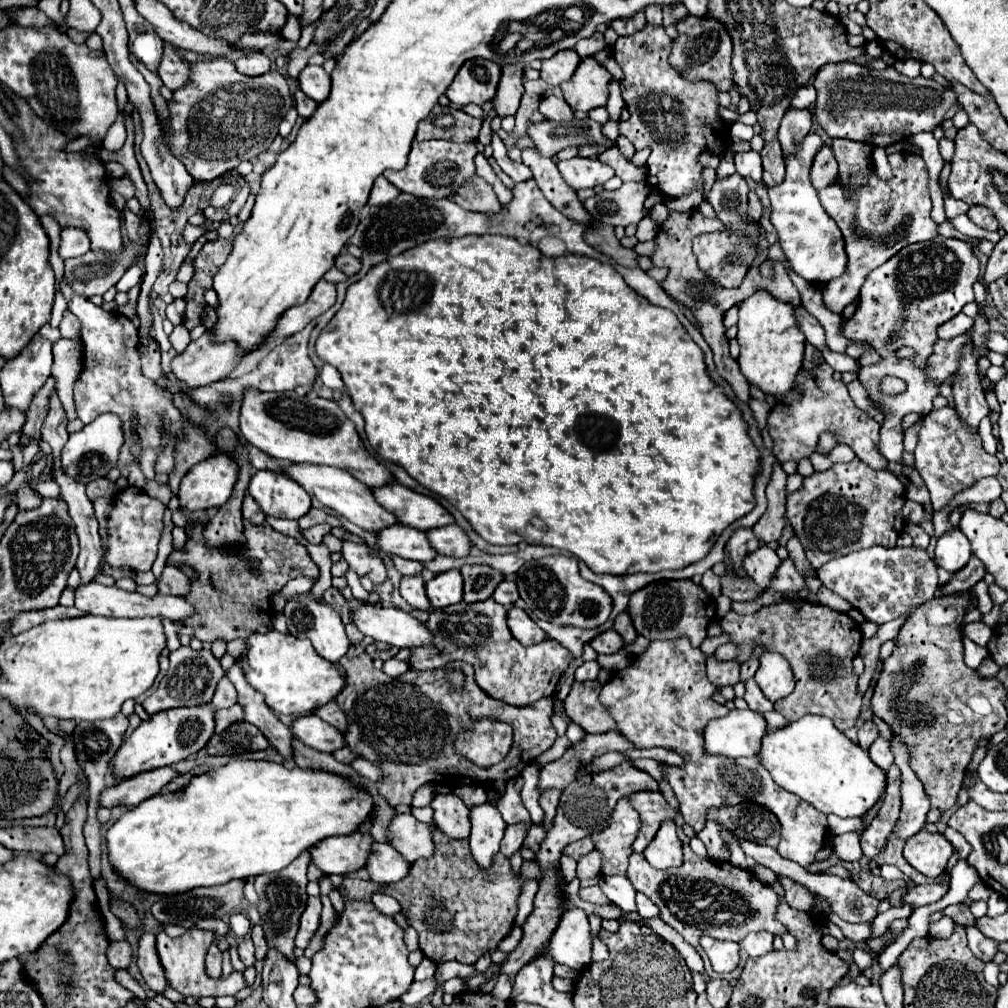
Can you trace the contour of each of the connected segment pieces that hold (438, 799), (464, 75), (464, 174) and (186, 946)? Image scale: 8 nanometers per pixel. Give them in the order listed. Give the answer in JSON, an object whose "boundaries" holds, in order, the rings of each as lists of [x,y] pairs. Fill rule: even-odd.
{"boundaries":[[[[455,793],[435,795],[431,807],[433,807],[433,823],[447,837],[461,839],[469,835],[469,829],[471,829],[469,809]]],[[[469,59],[459,69],[457,77],[447,89],[447,97],[453,105],[465,107],[469,103],[485,105],[493,101],[497,93],[497,83],[501,77],[501,67],[487,59]]],[[[445,139],[413,143],[405,169],[401,171],[387,169],[383,175],[403,193],[411,193],[415,197],[427,197],[427,199],[447,199],[461,187],[463,179],[467,181],[471,177],[477,177],[475,163],[473,163],[475,151],[477,149],[471,143],[455,143]]],[[[197,927],[187,929],[185,939],[183,935],[177,939],[171,939],[167,933],[159,933],[157,935],[157,951],[159,951],[159,959],[161,965],[169,977],[169,983],[173,989],[177,989],[183,995],[195,995],[195,997],[221,997],[221,995],[235,995],[245,987],[245,977],[243,973],[231,973],[227,979],[209,979],[205,973],[205,955],[207,949],[211,947],[211,943],[215,941],[215,933],[211,931],[201,931]]]]}

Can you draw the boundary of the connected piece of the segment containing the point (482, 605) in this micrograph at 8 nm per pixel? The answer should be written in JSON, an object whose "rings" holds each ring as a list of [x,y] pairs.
{"rings":[[[491,597],[477,603],[457,603],[431,611],[427,629],[433,639],[429,645],[411,647],[409,669],[441,669],[451,661],[467,661],[475,667],[475,679],[491,697],[509,705],[525,707],[543,697],[553,697],[561,675],[573,661],[573,653],[561,643],[546,639],[533,647],[521,647],[507,627],[507,609]]]}

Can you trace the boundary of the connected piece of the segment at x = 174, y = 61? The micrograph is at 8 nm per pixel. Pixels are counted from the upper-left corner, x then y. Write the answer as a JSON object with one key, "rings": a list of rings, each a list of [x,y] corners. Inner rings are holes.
{"rings":[[[165,43],[163,59],[159,65],[159,77],[163,85],[169,87],[171,91],[177,91],[191,81],[189,75],[191,75],[191,63],[181,55],[177,47],[173,47],[171,43]]]}

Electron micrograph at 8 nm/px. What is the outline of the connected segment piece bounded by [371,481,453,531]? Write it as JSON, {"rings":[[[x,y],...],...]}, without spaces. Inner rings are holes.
{"rings":[[[391,481],[383,487],[373,487],[371,493],[375,501],[383,505],[383,509],[399,519],[399,523],[405,523],[419,531],[453,523],[453,517],[433,497],[419,495],[397,481]]]}

